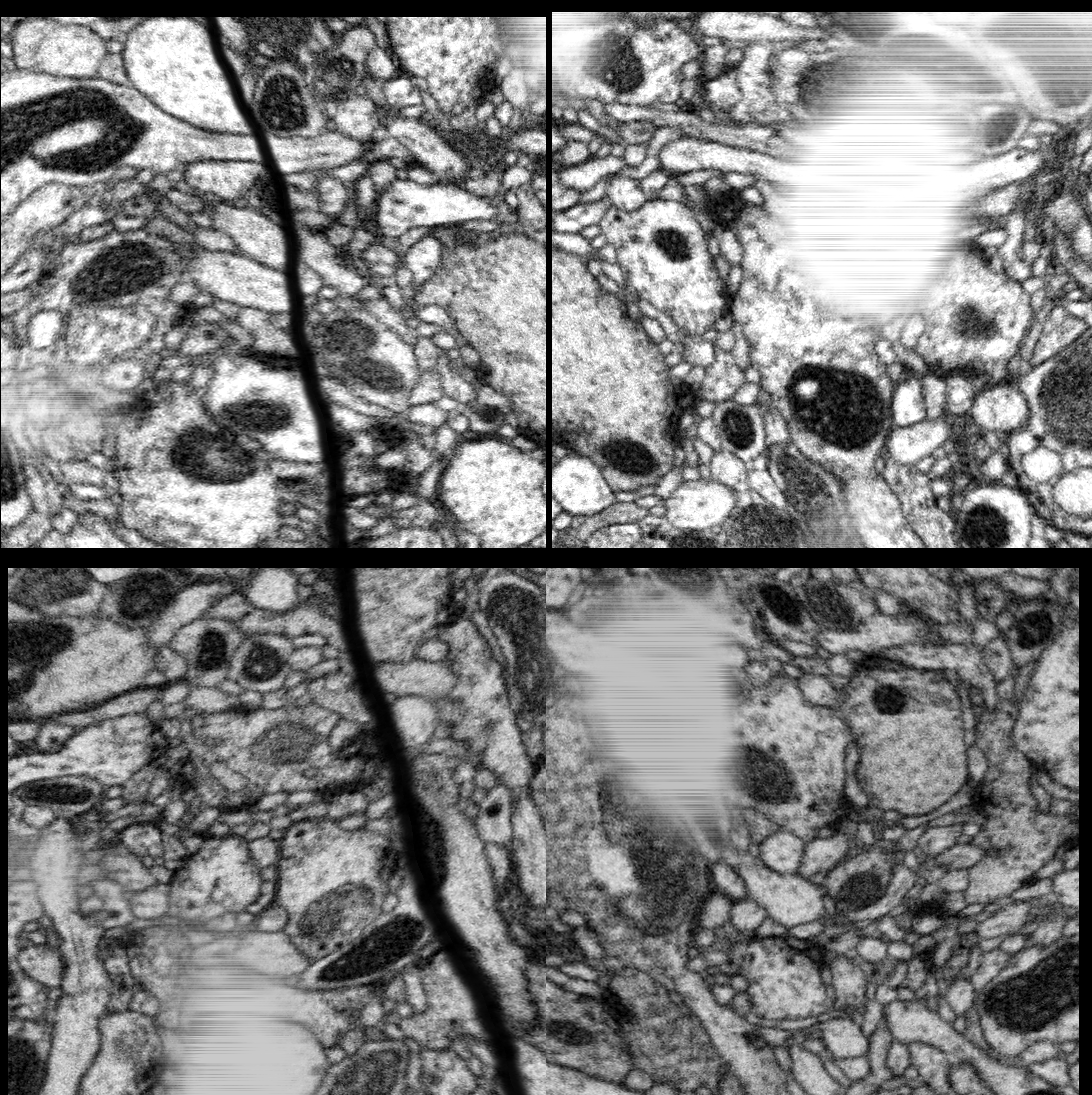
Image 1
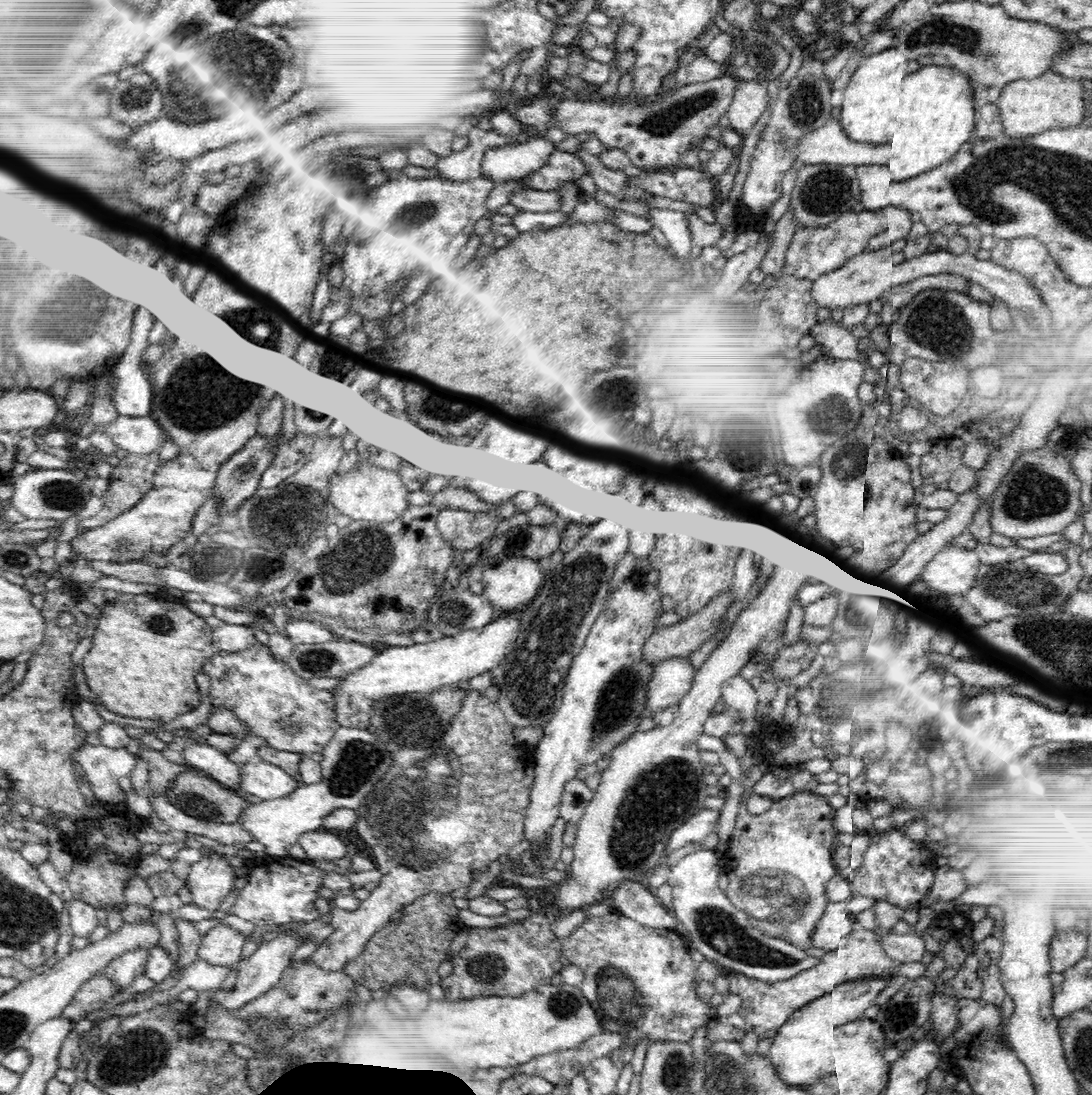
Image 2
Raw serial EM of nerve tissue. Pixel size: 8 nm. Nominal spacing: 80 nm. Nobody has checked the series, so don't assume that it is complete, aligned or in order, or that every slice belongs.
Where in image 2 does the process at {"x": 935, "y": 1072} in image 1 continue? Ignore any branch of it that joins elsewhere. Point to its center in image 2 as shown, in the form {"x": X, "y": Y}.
{"x": 122, "y": 971}

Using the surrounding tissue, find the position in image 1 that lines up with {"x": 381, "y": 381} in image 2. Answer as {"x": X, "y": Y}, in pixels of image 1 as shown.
{"x": 698, "y": 443}

